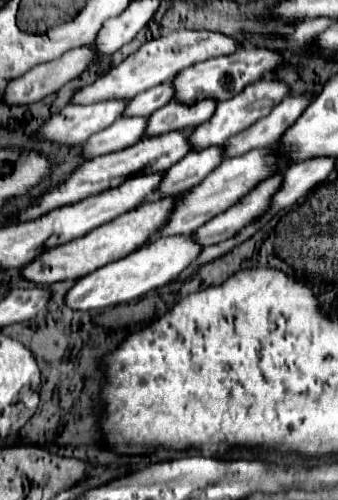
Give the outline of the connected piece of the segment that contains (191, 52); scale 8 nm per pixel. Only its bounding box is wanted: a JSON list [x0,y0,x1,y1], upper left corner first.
[73,31,239,103]

